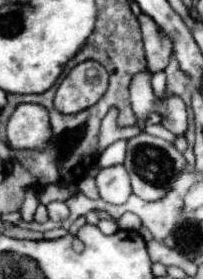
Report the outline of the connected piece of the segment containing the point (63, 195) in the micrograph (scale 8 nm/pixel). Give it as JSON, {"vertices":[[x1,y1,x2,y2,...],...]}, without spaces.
{"vertices":[[46,185,40,189,40,195,38,199,46,205,46,203,52,203,52,201,66,201,70,199,70,191,68,187,64,185]]}

